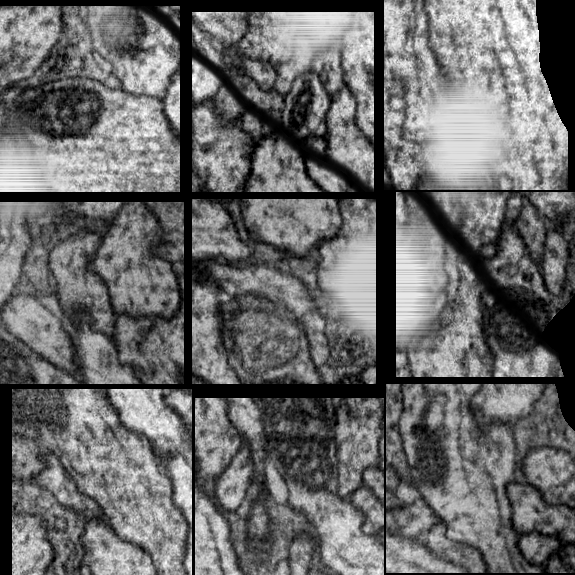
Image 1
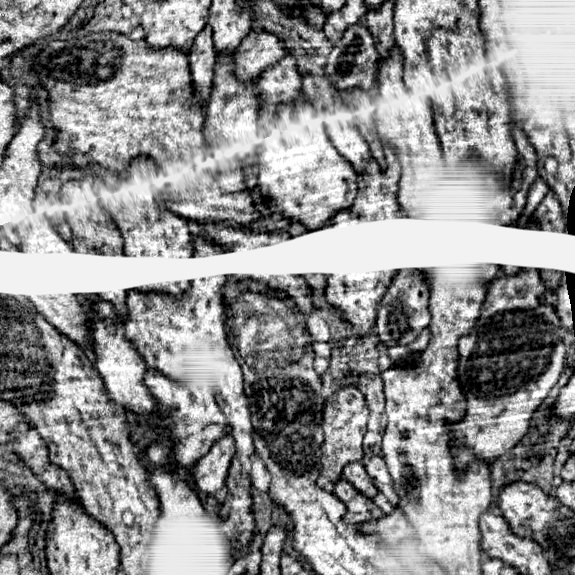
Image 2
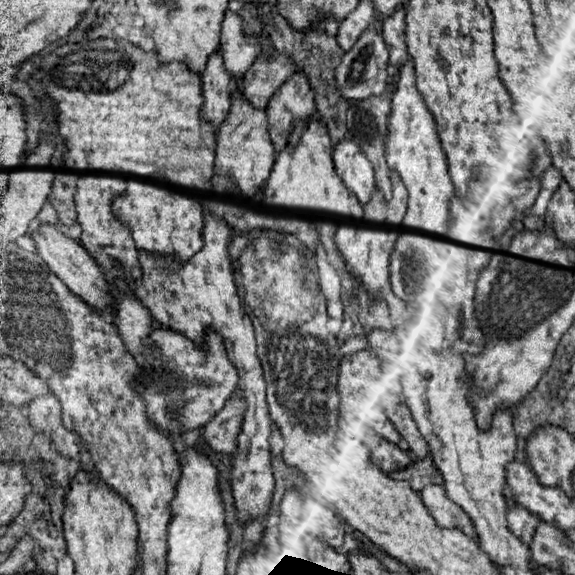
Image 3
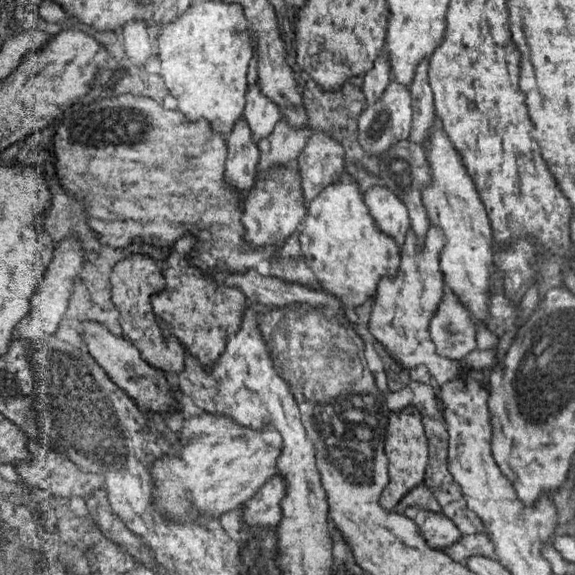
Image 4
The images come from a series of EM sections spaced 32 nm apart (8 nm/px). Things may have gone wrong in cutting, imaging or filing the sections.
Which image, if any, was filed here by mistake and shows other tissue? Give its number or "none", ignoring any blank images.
none

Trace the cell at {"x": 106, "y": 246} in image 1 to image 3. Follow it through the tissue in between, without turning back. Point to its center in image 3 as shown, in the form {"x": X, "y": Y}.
{"x": 162, "y": 223}

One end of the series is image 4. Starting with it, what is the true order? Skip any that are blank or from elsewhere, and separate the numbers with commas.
4, 3, 2, 1

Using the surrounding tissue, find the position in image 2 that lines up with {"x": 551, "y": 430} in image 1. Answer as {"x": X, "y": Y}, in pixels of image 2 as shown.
{"x": 528, "y": 466}

